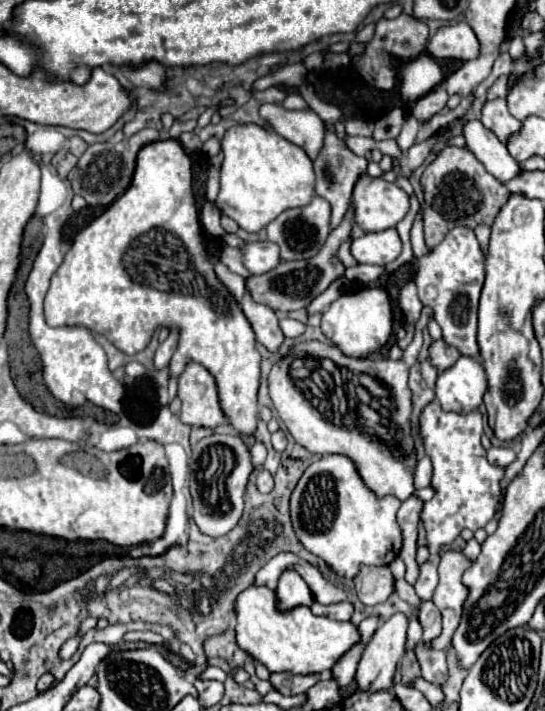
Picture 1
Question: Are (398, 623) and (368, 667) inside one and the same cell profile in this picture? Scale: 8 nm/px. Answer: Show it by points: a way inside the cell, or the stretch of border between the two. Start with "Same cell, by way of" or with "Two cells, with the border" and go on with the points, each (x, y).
Same cell, by way of (385, 637)

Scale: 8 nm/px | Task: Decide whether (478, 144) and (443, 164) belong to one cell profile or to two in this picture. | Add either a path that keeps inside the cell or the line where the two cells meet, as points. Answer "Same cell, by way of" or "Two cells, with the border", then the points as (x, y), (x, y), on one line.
Two cells, with the border (466, 148), (482, 163), (488, 170), (488, 173), (491, 173), (498, 181), (505, 184)

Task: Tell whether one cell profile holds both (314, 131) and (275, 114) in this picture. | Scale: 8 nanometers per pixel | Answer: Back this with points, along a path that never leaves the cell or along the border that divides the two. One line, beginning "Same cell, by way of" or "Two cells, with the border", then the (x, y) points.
Same cell, by way of (295, 120)

